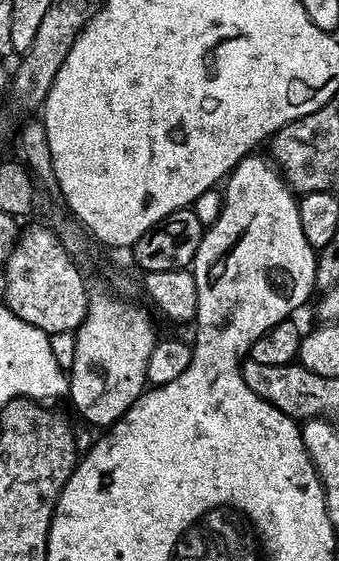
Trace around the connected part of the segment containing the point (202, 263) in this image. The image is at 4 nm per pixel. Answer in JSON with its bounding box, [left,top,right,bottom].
[192,153,316,345]

